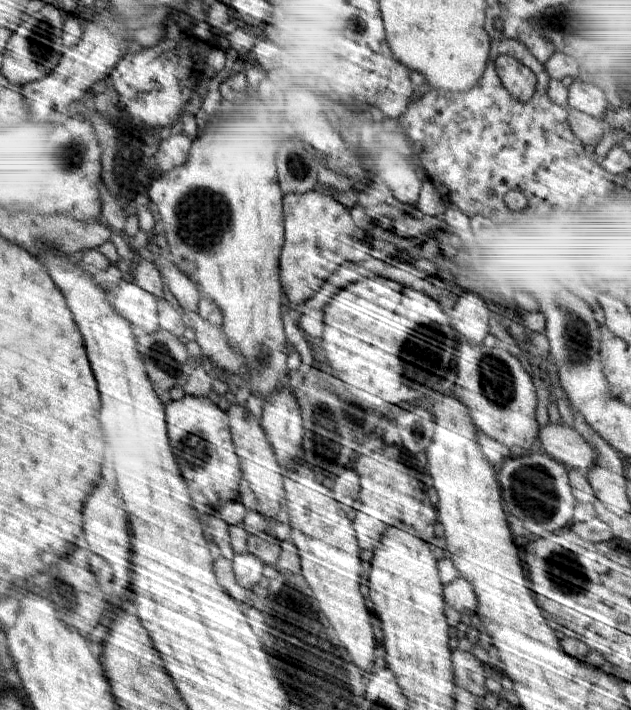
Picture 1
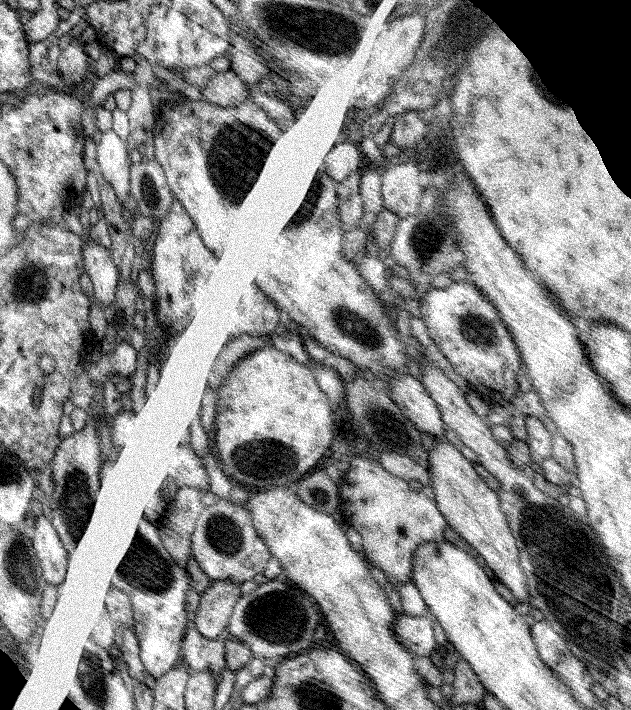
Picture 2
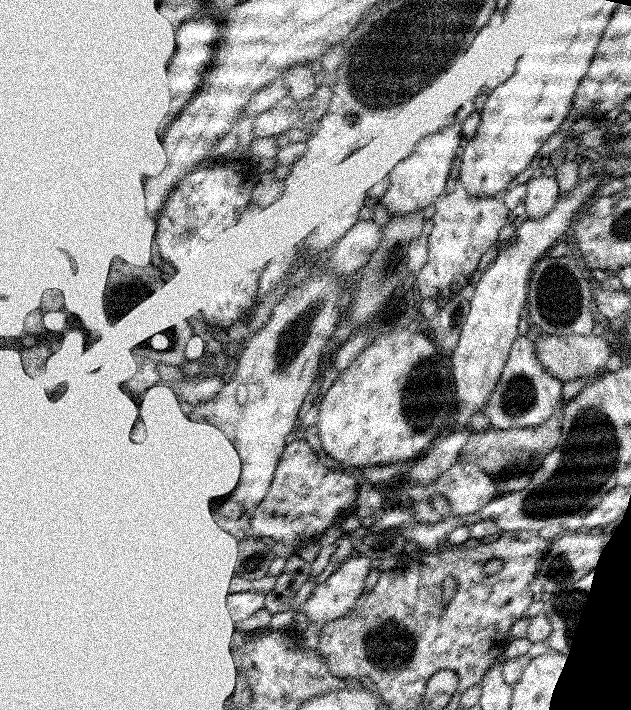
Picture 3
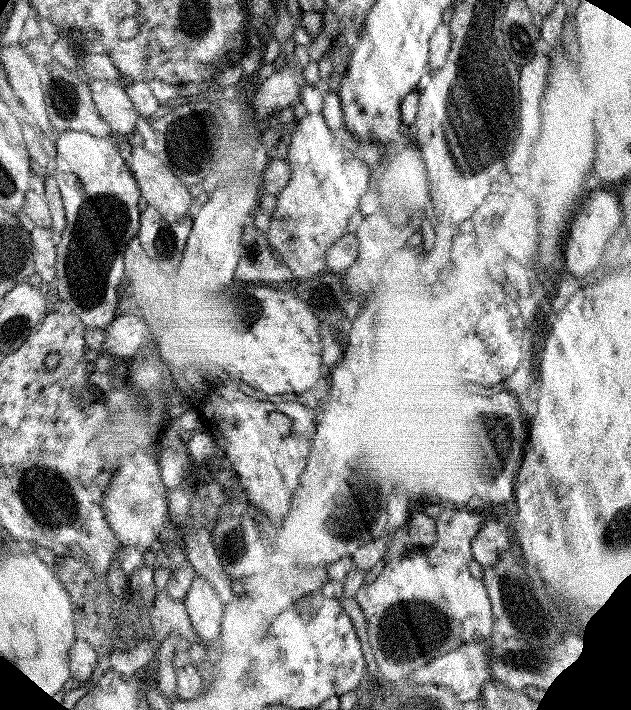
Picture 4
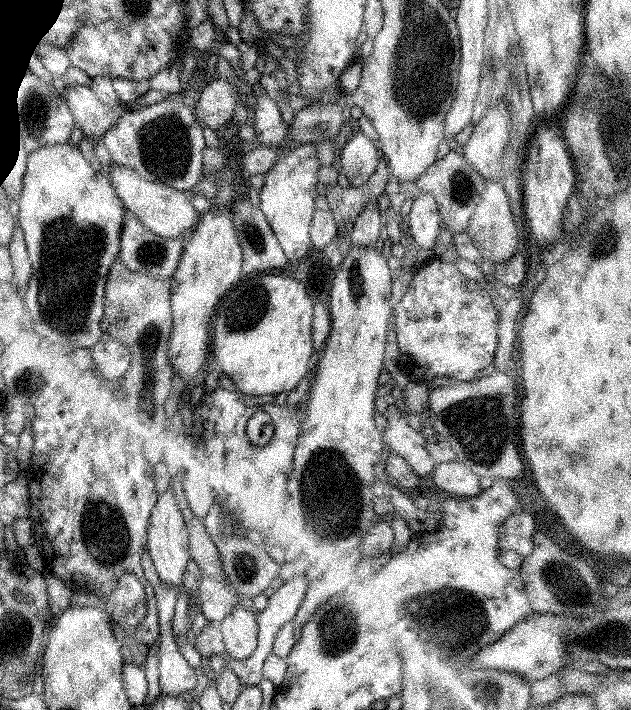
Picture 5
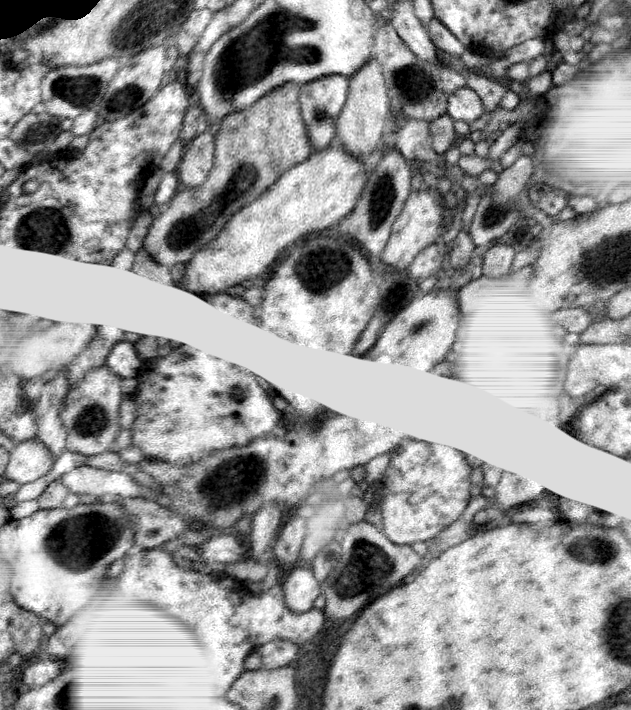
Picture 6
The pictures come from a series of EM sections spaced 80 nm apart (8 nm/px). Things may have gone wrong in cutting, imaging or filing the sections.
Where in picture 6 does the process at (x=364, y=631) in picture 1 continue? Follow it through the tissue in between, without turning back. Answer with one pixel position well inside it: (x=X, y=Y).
(x=497, y=262)

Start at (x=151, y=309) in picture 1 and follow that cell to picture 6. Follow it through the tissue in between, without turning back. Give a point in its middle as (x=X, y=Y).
(x=300, y=588)

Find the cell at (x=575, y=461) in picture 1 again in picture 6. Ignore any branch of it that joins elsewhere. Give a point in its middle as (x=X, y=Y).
(x=362, y=124)

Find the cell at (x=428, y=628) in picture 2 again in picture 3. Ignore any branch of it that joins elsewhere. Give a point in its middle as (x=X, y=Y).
(x=542, y=197)

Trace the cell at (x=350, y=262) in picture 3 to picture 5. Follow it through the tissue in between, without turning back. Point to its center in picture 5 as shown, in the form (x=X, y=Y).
(x=366, y=227)

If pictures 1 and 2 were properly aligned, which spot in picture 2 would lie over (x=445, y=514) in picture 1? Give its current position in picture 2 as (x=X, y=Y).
(x=364, y=562)

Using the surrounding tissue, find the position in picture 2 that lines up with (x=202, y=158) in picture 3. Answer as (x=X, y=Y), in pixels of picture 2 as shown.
(x=535, y=368)

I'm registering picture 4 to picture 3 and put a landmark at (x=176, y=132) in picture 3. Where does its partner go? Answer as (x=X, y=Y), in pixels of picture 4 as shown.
(x=552, y=291)

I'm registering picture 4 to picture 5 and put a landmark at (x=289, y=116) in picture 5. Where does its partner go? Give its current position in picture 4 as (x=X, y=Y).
(x=335, y=128)

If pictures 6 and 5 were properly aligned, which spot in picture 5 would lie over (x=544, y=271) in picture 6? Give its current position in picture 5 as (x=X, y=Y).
(x=396, y=124)

